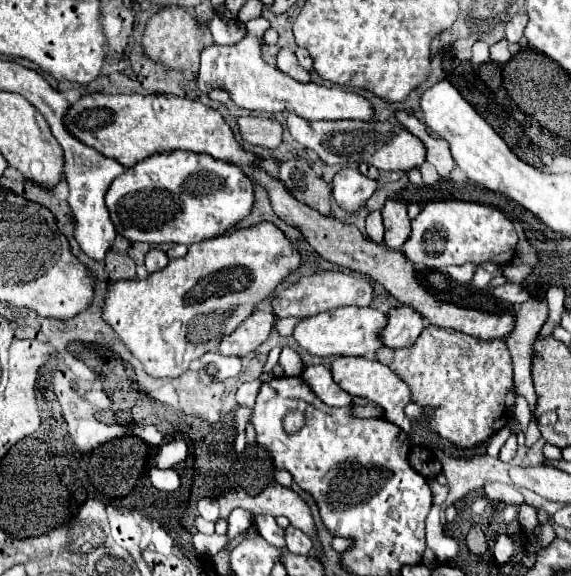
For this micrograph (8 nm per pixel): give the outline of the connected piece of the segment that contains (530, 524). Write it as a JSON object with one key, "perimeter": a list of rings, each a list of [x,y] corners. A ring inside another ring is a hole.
{"perimeter":[[[520,506],[518,520],[520,520],[524,530],[532,532],[538,526],[538,512],[536,512],[536,508],[534,506]]]}

